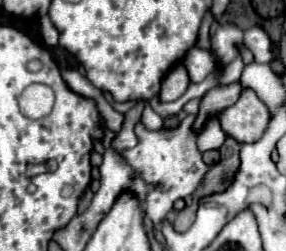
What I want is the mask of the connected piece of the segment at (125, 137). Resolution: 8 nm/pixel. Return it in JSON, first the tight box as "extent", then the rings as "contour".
{"extent":[113,120,137,150],"contour":[[[125,120],[125,124],[123,124],[123,128],[121,128],[121,132],[117,134],[117,138],[113,140],[113,146],[117,148],[117,150],[127,150],[127,148],[133,148],[133,146],[137,146],[137,136],[135,136],[135,132],[133,132],[133,126],[135,126],[135,122],[133,120]]]}

